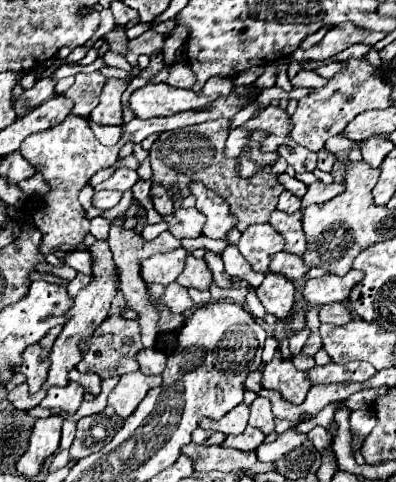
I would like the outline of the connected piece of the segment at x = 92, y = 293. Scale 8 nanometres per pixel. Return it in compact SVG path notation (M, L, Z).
M94 242L94 246L88 248L92 254L94 254L94 282L90 282L86 288L82 288L78 292L78 296L74 298L74 306L70 308L70 316L60 332L60 336L56 338L52 350L50 350L50 372L48 372L48 380L44 382L42 390L50 390L52 386L64 386L68 380L68 372L82 360L84 352L80 350L80 342L88 342L92 332L98 328L98 324L102 324L102 320L106 320L108 316L108 308L110 308L110 302L116 294L116 288L118 288L118 278L114 276L116 272L116 266L114 266L114 260L112 260L112 252L108 248L108 242Z

